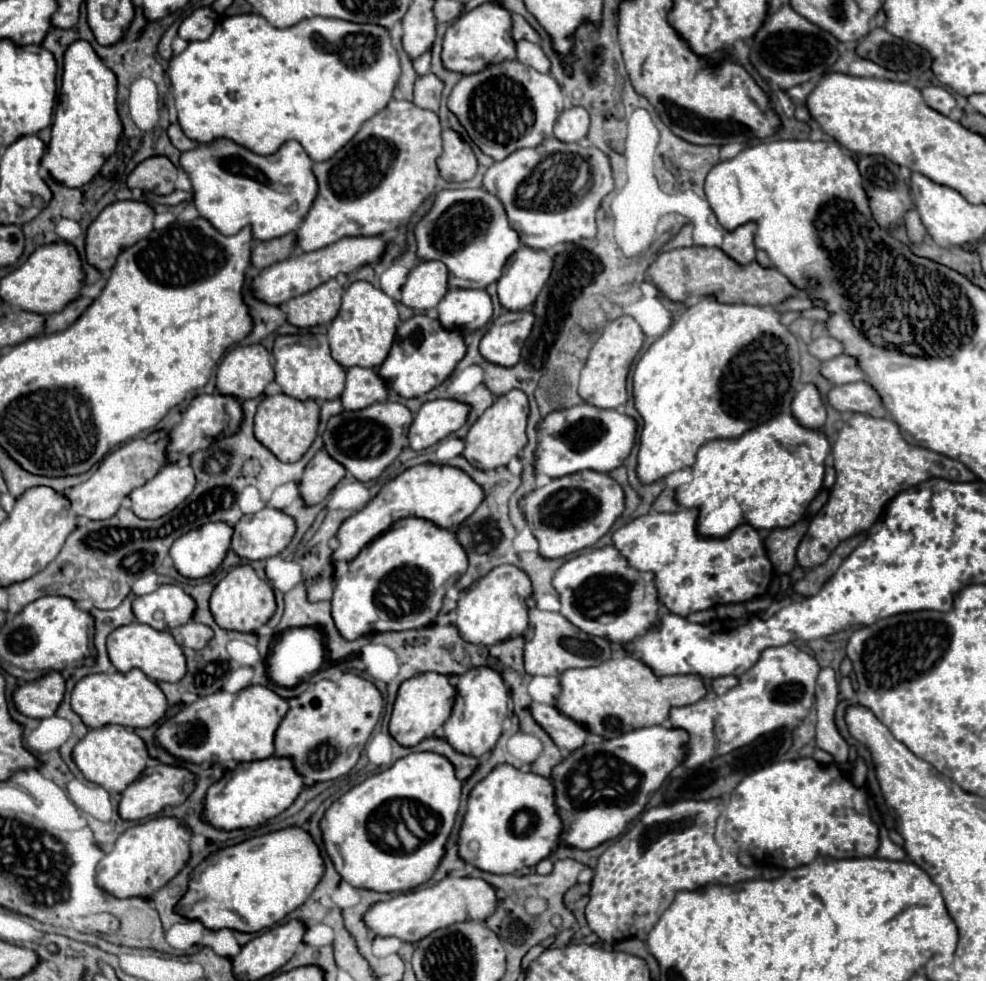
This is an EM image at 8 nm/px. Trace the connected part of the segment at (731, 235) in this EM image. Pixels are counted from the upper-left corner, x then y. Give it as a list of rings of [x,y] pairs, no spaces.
[[[739,226],[739,230],[725,232],[725,240],[723,240],[721,250],[741,266],[753,262],[755,260],[755,246],[753,246],[751,226]]]

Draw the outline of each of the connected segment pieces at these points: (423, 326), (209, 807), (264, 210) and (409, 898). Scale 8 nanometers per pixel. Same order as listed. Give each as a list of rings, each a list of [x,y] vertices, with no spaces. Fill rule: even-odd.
[[[417,314],[399,324],[393,348],[387,360],[379,366],[379,378],[389,390],[395,390],[399,396],[417,398],[443,384],[463,356],[465,342],[461,332],[445,330],[439,320],[431,320],[427,316]]]
[[[271,756],[265,760],[241,762],[235,770],[229,770],[221,780],[209,786],[203,798],[201,818],[219,830],[253,828],[287,810],[301,790],[303,778],[291,770],[291,762],[287,762],[287,758]]]
[[[219,138],[211,144],[197,144],[193,150],[183,152],[179,158],[179,164],[191,180],[193,202],[199,216],[209,220],[213,228],[217,228],[221,234],[227,234],[227,236],[237,234],[245,226],[251,226],[251,234],[255,240],[273,240],[273,238],[291,234],[301,226],[317,194],[317,182],[311,172],[313,162],[305,154],[303,146],[299,146],[299,142],[295,140],[285,142],[275,154],[259,156],[245,146],[235,144],[233,140]]]
[[[443,878],[435,886],[417,888],[407,894],[399,894],[387,902],[373,904],[363,922],[375,936],[395,936],[401,942],[419,942],[427,934],[465,920],[485,920],[497,906],[495,890],[479,878]]]

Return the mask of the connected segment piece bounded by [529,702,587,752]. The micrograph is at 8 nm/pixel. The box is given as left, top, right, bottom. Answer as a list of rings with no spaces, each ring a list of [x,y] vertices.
[[[531,702],[529,710],[531,710],[533,720],[551,736],[551,740],[559,748],[565,748],[567,752],[571,752],[571,750],[577,750],[585,742],[587,730],[581,728],[571,718],[563,716],[557,708],[553,708],[549,704]]]

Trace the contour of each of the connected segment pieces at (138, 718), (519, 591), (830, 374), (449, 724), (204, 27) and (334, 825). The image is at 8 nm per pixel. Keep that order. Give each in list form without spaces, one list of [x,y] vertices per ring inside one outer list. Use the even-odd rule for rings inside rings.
[[[141,670],[131,672],[105,672],[89,674],[81,678],[71,692],[71,708],[83,720],[87,728],[99,728],[107,724],[121,724],[129,728],[147,728],[163,718],[167,710],[165,694],[149,680]]]
[[[497,566],[461,592],[453,624],[463,640],[481,646],[493,646],[497,642],[523,636],[529,624],[525,606],[527,596],[531,596],[531,582],[527,582],[527,574],[515,566]]]
[[[837,356],[837,358],[821,362],[821,370],[819,372],[831,384],[835,384],[835,382],[847,384],[847,382],[861,382],[861,380],[865,380],[865,374],[859,370],[855,358],[849,358],[849,356]]]
[[[487,666],[461,674],[455,688],[457,688],[457,696],[455,696],[453,712],[449,720],[443,724],[445,728],[443,738],[461,754],[483,756],[491,752],[491,748],[495,746],[495,742],[503,732],[503,720],[507,718],[507,704],[509,704],[509,688],[505,686],[503,678]]]
[[[197,8],[189,18],[185,18],[177,30],[177,36],[193,42],[193,40],[207,40],[211,30],[215,28],[217,14],[211,8]]]
[[[413,752],[405,758],[399,758],[391,768],[367,778],[361,784],[357,784],[355,788],[351,788],[347,794],[343,794],[339,800],[335,800],[325,810],[325,814],[319,822],[323,846],[329,854],[329,858],[333,860],[333,866],[339,872],[341,880],[347,880],[351,886],[355,886],[359,890],[375,890],[375,892],[407,892],[407,890],[413,890],[413,888],[425,884],[433,876],[435,866],[439,864],[439,858],[443,858],[443,846],[445,846],[445,840],[447,840],[447,836],[453,828],[457,808],[459,808],[459,798],[461,798],[461,782],[455,778],[455,768],[451,766],[451,762],[447,762],[447,758],[443,758],[439,754]],[[401,798],[417,800],[423,806],[427,806],[431,810],[431,814],[441,818],[437,830],[429,836],[429,840],[423,840],[411,852],[405,852],[399,840],[395,842],[395,840],[385,838],[385,830],[387,830],[385,806],[391,800],[401,800]]]

